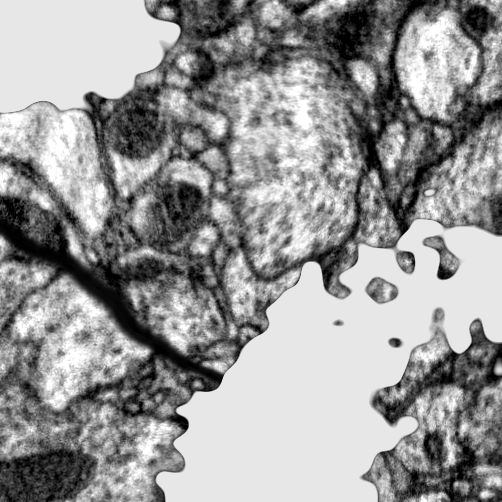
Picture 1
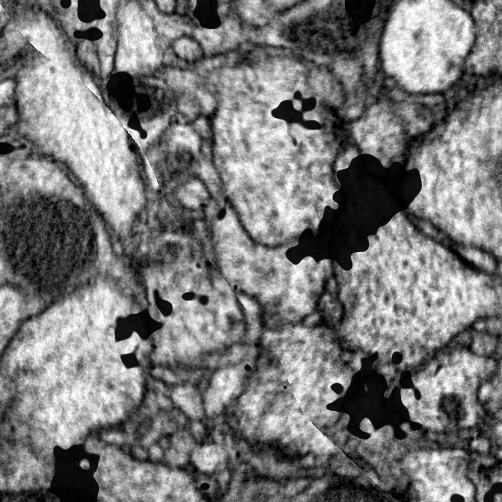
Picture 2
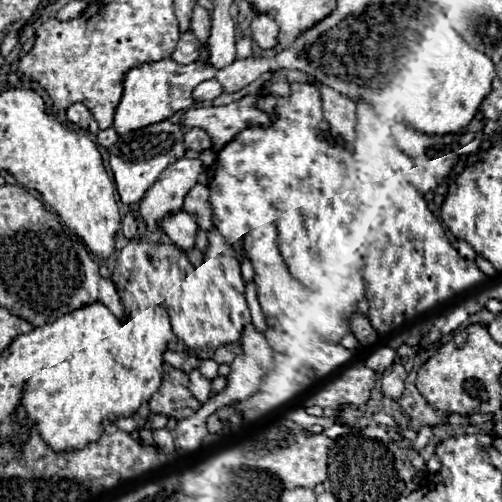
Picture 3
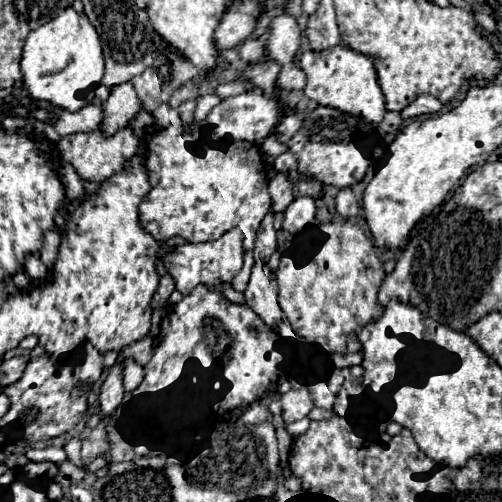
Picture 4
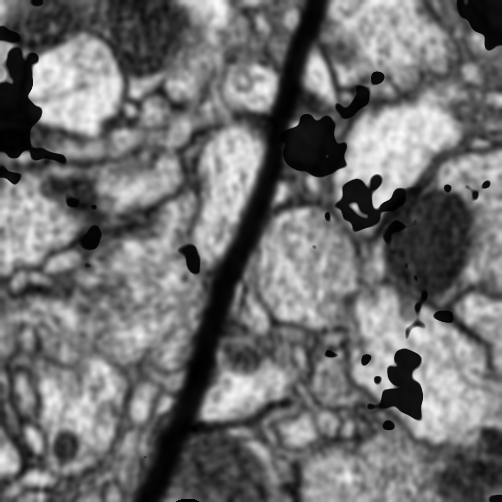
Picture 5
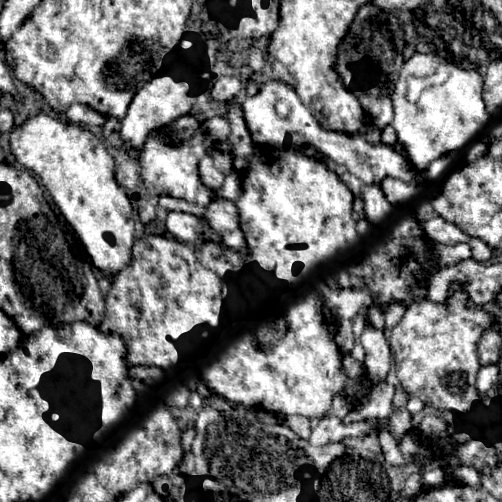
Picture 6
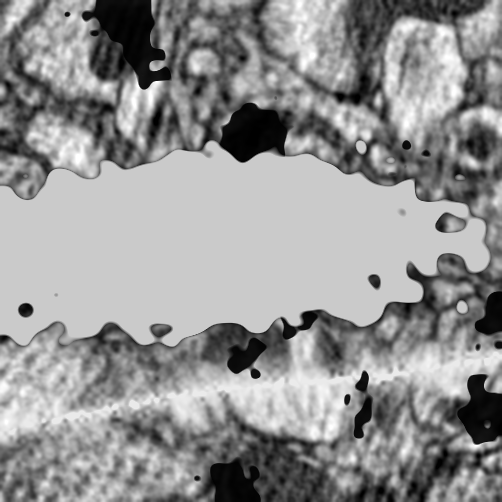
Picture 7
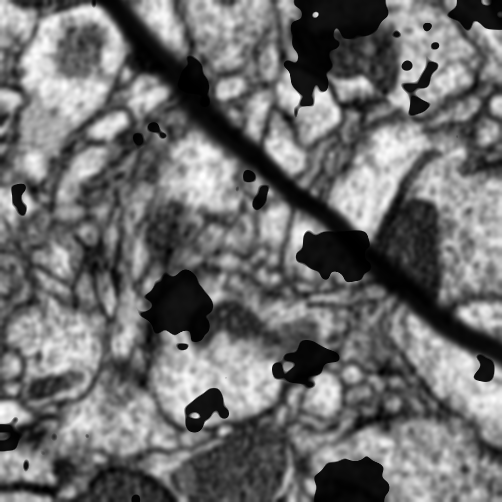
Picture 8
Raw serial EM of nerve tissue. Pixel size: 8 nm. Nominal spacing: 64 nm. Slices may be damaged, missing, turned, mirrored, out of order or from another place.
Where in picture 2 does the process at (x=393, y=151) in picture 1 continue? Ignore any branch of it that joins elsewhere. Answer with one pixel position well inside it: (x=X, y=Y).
(x=381, y=139)

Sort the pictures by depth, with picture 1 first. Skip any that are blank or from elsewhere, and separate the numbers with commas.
1, 2, 3, 4, 5, 6, 7, 8

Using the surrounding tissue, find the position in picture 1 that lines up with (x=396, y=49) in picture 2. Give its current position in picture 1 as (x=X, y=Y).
(x=408, y=66)

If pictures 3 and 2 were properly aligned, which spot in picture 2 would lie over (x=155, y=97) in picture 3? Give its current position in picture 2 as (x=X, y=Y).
(x=146, y=47)

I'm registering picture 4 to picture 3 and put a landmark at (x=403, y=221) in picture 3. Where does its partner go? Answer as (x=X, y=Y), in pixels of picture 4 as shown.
(x=120, y=212)

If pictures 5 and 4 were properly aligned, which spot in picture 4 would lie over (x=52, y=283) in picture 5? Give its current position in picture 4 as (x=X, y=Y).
(x=54, y=274)

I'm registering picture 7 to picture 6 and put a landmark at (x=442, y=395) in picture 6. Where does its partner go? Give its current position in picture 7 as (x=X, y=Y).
(x=446, y=425)

